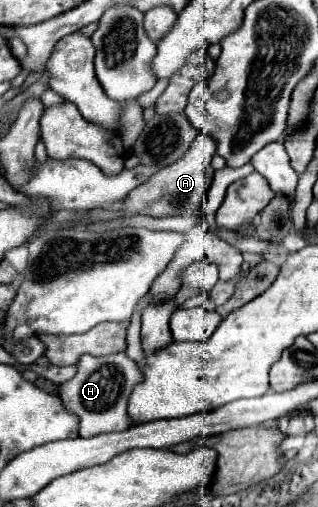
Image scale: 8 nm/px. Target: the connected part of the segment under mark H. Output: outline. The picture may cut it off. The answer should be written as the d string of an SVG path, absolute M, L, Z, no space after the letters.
M125 352L109 356L83 354L77 362L77 374L71 380L59 384L59 396L65 402L65 406L79 416L81 436L117 432L127 430L131 426L131 420L127 416L127 398L139 380L141 372Z

